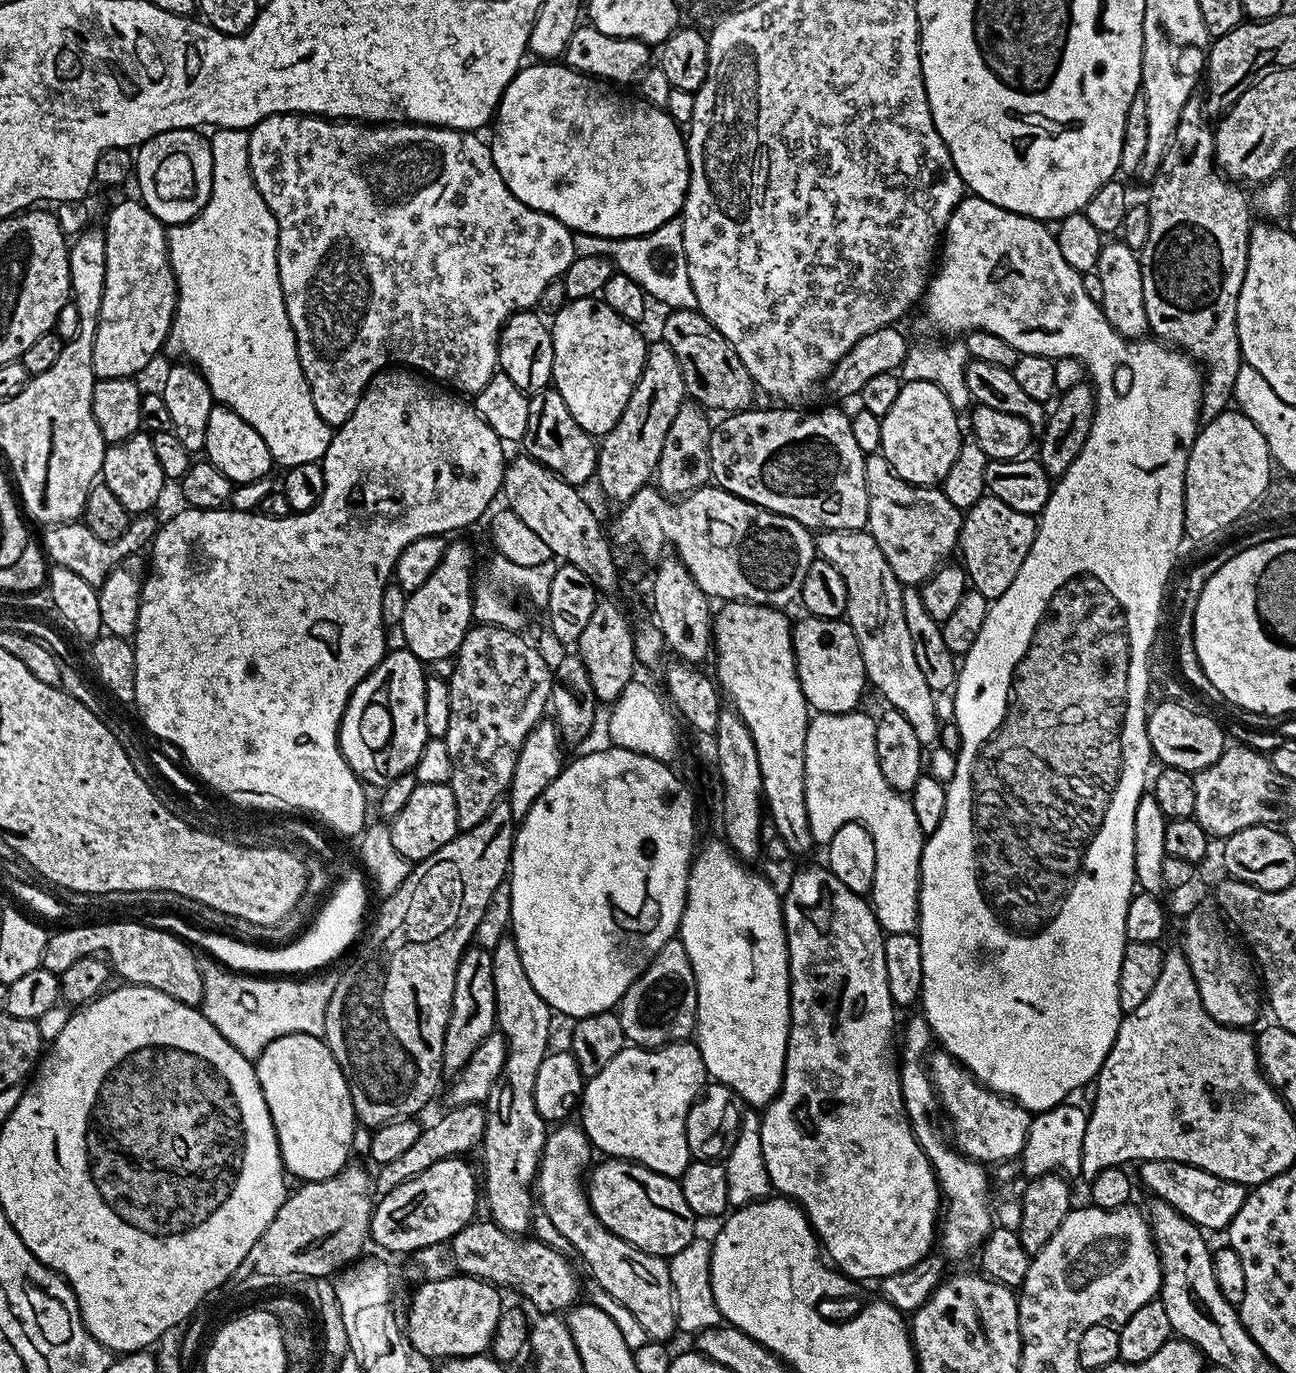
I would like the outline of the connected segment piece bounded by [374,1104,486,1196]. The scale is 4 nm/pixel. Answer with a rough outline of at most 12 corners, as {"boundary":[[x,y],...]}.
{"boundary":[[478,1104],[449,1107],[402,1153],[379,1165],[374,1188],[390,1194],[460,1158],[484,1138]]}

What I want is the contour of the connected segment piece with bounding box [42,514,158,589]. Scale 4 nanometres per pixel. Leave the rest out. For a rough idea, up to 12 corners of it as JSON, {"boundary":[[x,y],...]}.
{"boundary":[[155,515],[129,519],[102,542],[83,522],[43,529],[45,556],[96,589],[158,531]]}

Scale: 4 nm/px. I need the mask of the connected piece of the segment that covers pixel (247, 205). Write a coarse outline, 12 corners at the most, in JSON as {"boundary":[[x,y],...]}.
{"boundary":[[248,132],[167,229],[166,352],[287,470],[332,441],[294,351]]}

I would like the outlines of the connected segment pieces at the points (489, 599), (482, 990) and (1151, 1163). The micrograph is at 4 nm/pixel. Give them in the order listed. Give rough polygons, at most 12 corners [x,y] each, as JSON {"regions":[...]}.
{"regions":[[[497,552],[475,569],[472,619],[511,632],[545,609],[559,561],[514,564]],[[492,953],[454,974],[443,1071],[461,1072],[496,1027]],[[1141,1160],[1140,1180],[1201,1230],[1227,1229],[1249,1189],[1186,1162]]]}

